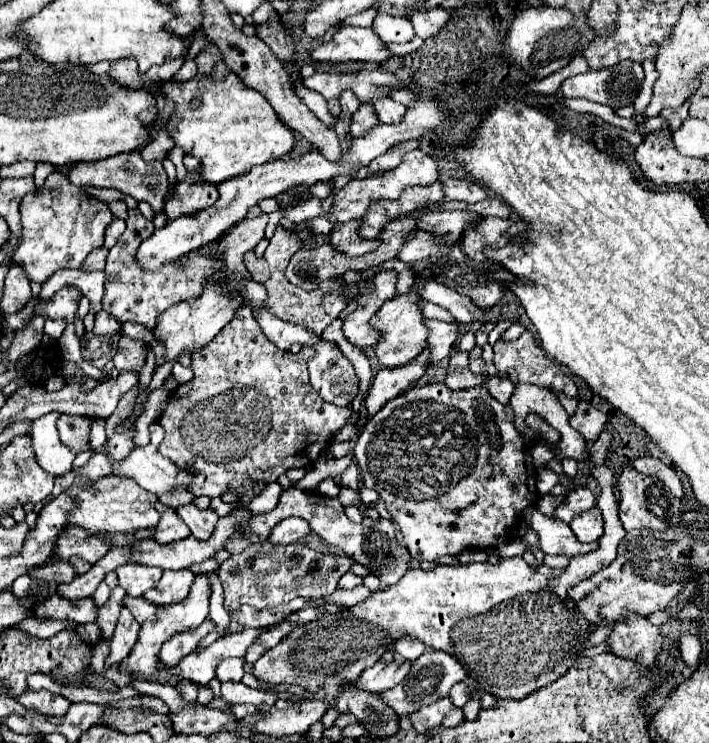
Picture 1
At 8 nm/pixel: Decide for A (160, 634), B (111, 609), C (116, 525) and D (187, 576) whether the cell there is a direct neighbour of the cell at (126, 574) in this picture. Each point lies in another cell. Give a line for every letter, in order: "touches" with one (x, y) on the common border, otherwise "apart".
A: apart
B: touches (123, 589)
C: apart
D: touches (156, 583)

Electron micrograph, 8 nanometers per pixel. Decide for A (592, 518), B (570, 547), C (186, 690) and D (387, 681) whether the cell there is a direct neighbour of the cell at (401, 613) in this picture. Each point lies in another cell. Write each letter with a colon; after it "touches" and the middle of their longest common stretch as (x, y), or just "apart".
A: touches (602, 522)
B: touches (586, 553)
C: apart
D: touches (356, 677)

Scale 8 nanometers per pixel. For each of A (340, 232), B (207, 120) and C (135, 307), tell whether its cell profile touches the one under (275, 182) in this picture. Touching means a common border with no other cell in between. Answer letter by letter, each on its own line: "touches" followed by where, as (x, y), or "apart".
A: apart
B: touches (252, 167)
C: touches (144, 269)

